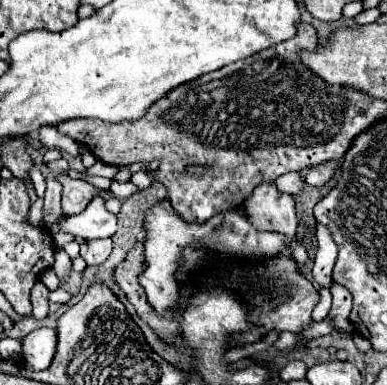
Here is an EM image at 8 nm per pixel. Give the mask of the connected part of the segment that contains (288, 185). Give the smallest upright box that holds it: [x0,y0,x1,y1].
[277,172,305,194]

